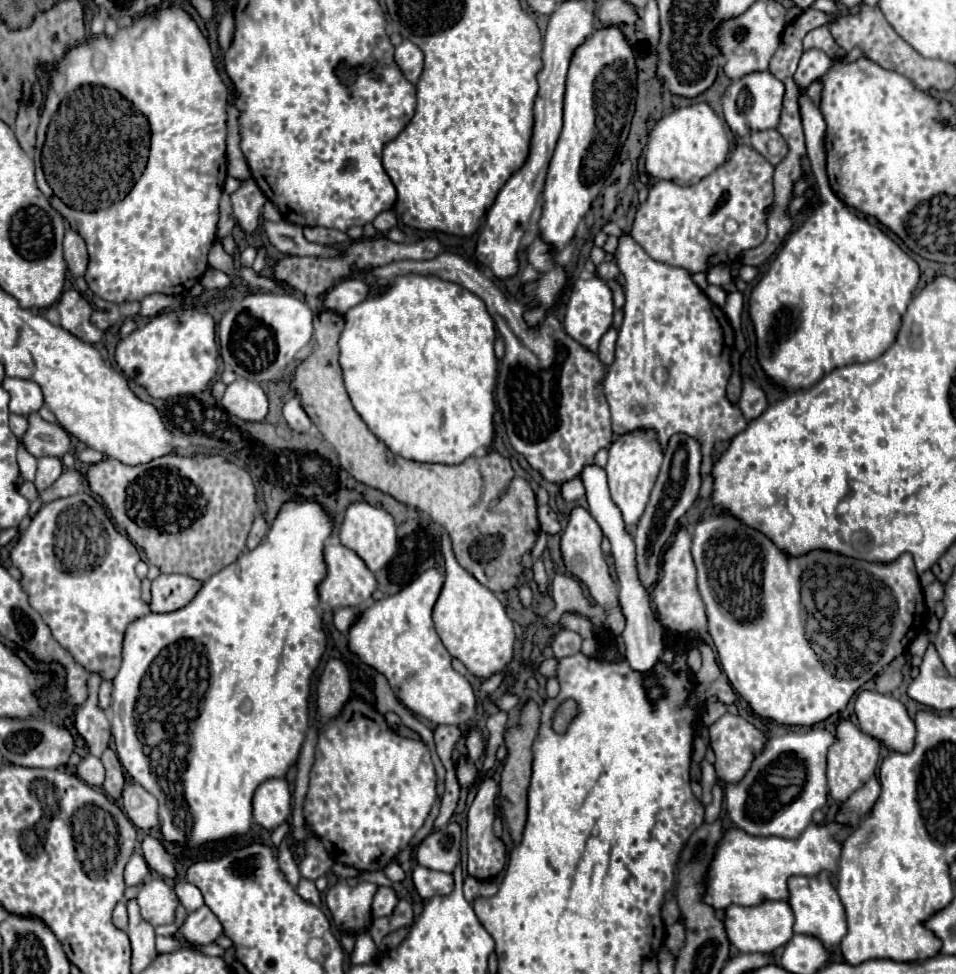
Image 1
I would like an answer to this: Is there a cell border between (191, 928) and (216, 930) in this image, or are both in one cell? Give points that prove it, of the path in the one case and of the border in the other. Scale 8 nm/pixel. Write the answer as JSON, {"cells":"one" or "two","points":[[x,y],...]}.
{"cells":"one","points":[[204,928]]}

